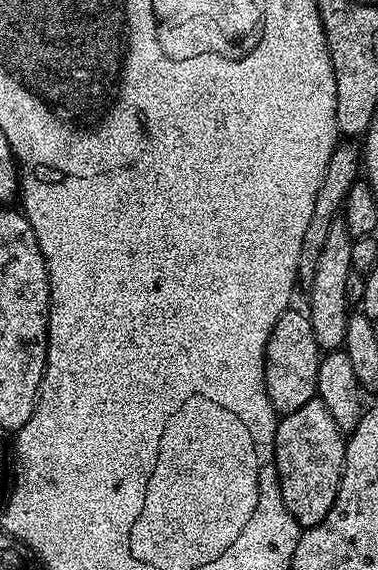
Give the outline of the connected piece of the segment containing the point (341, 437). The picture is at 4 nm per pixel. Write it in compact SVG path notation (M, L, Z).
M314 397L303 408L284 415L277 423L273 455L277 465L277 479L283 496L285 510L297 521L297 525L308 528L319 524L331 512L335 496L345 467L345 444L347 438L331 420L320 398Z

